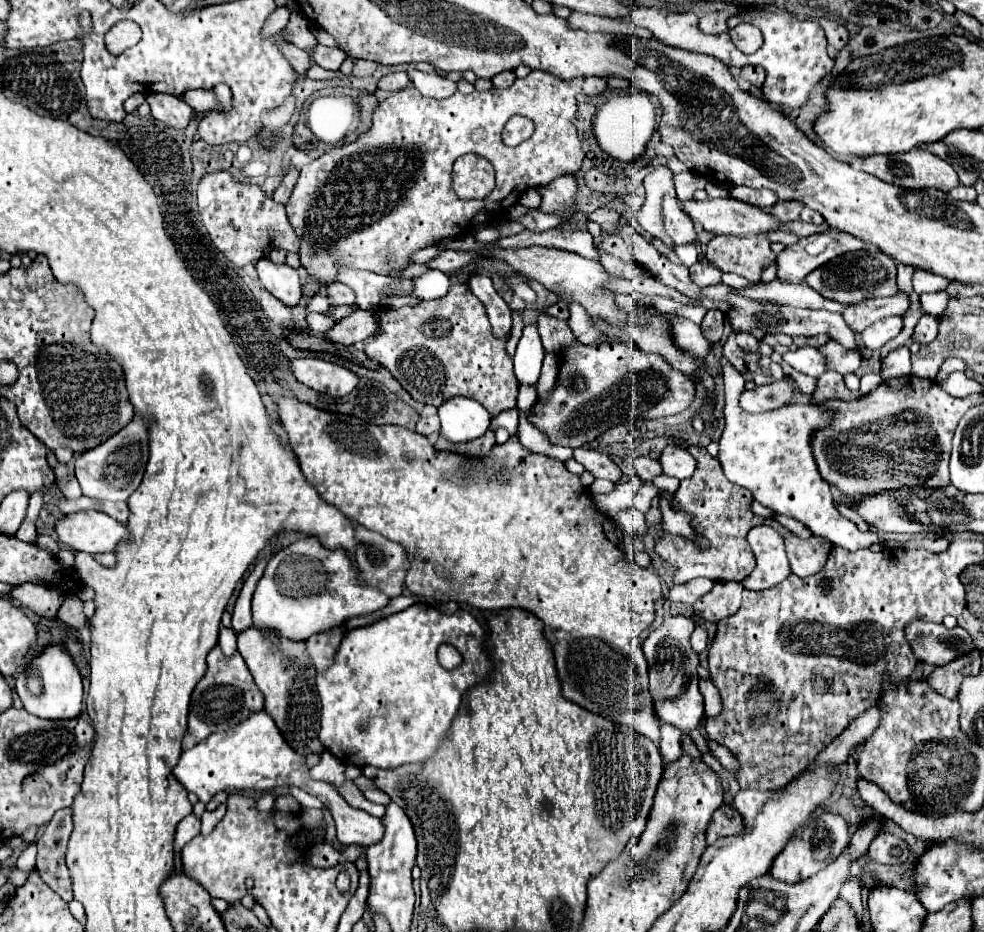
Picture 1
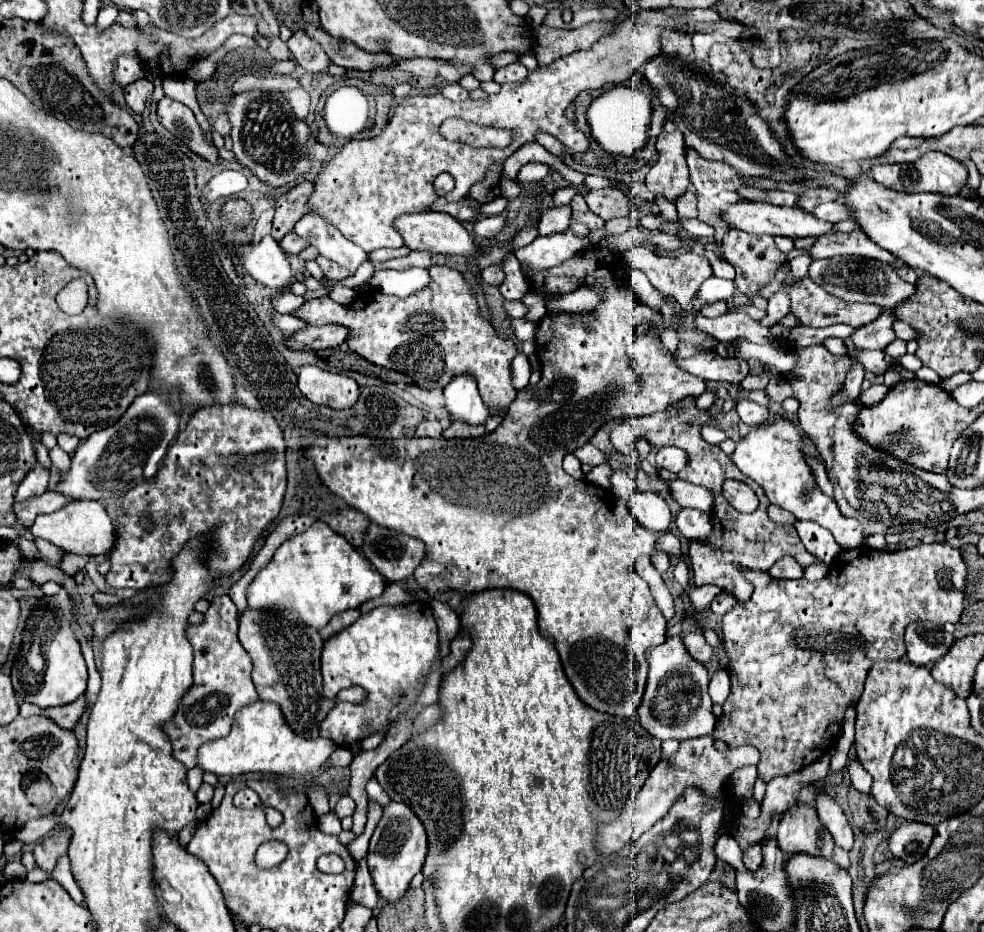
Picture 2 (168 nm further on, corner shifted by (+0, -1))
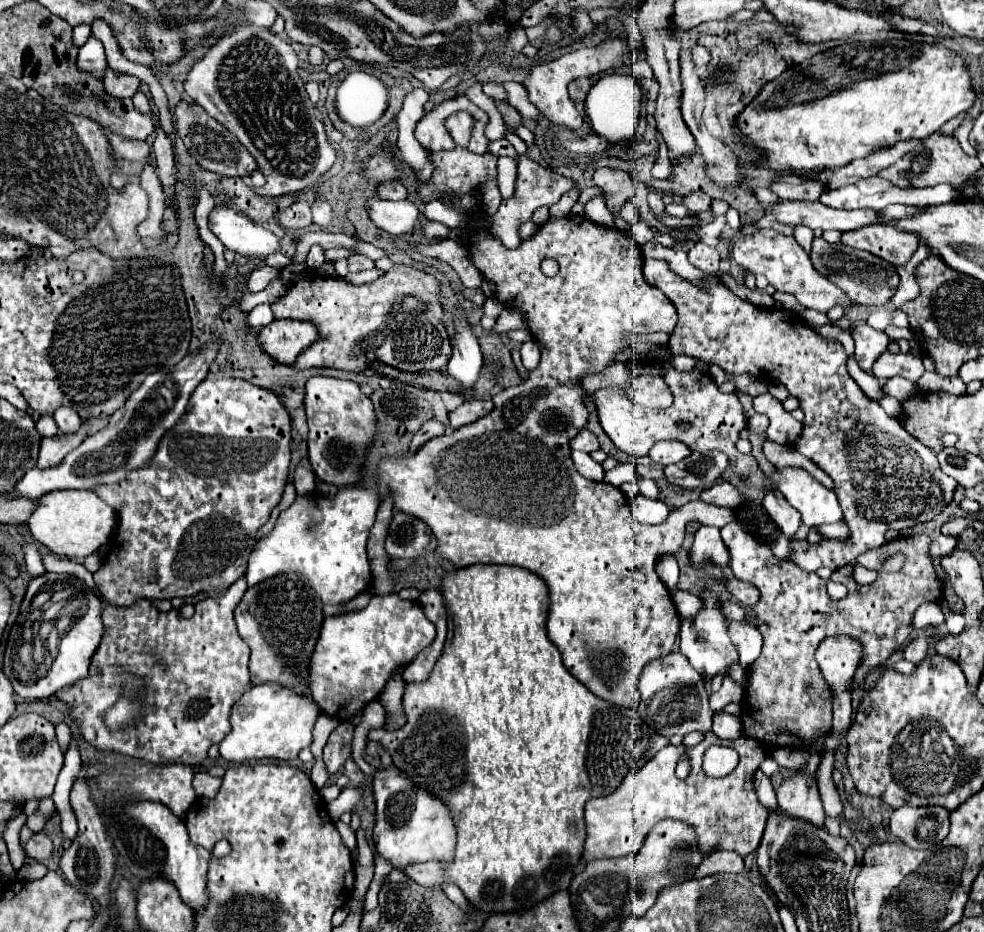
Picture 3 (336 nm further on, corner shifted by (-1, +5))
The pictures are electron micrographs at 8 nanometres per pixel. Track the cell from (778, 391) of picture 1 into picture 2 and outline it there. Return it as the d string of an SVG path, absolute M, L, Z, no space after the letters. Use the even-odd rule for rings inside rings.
M739 400L737 402L737 414L741 416L741 420L747 424L747 426L759 426L759 424L765 424L767 422L767 416L769 416L769 410L757 402L751 402L751 400Z

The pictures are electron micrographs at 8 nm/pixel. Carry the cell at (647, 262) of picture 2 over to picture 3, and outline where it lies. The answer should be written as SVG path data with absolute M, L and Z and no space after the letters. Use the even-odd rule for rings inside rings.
M696 242L688 250L688 260L700 270L718 270L720 256L718 256L716 248L712 248L712 246L704 244L704 242Z

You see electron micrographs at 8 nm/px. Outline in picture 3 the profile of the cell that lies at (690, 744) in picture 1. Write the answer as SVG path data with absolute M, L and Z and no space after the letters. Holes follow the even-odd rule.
M706 732L704 740L694 748L684 746L666 746L652 760L648 760L642 768L630 772L622 784L610 792L610 796L590 798L586 802L586 842L582 860L598 860L598 858L624 858L640 852L648 832L662 820L674 818L682 820L696 830L698 852L706 858L720 850L730 850L746 858L756 852L762 832L768 820L768 810L758 802L754 792L754 772L760 768L766 758L764 744L758 740L740 736L736 740L722 740L712 732ZM724 744L740 752L738 768L724 778L710 778L702 770L702 758L708 746ZM688 752L692 770L686 778L676 778L674 770L680 756Z

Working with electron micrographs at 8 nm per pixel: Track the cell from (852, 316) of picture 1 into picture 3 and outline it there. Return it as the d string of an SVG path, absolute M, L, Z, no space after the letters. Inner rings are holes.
M772 228L762 230L758 236L740 236L732 246L732 258L756 276L766 276L768 282L776 286L776 290L794 294L796 300L806 308L828 312L834 304L842 304L844 308L852 306L850 300L846 300L844 292L812 266L808 252L792 236L782 236Z

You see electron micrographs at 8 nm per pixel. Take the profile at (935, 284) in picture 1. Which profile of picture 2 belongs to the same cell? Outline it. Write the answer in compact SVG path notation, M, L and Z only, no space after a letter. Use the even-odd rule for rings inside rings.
M835 256L827 260L815 260L809 266L809 278L829 290L829 294L845 300L845 302L871 302L871 304L881 304L883 308L895 308L903 300L909 300L915 292L917 286L907 284L905 280L899 278L897 270L891 264L885 264L881 260L871 260L871 258L861 258L861 256Z

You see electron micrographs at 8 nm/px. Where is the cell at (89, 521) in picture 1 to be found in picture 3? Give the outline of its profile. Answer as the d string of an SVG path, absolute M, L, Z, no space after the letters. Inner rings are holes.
M52 490L38 498L34 512L28 518L32 536L50 552L72 560L84 560L110 540L116 526L116 512L102 502L92 490Z

